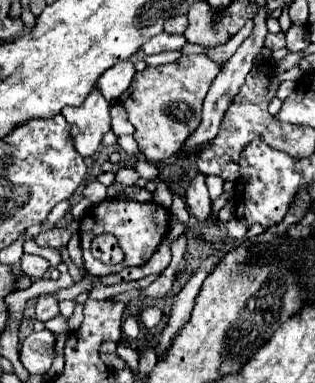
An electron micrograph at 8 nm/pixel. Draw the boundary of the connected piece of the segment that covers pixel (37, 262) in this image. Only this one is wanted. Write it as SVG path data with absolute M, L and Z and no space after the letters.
M23 255L21 257L21 271L31 279L41 279L49 271L49 261L39 255Z

